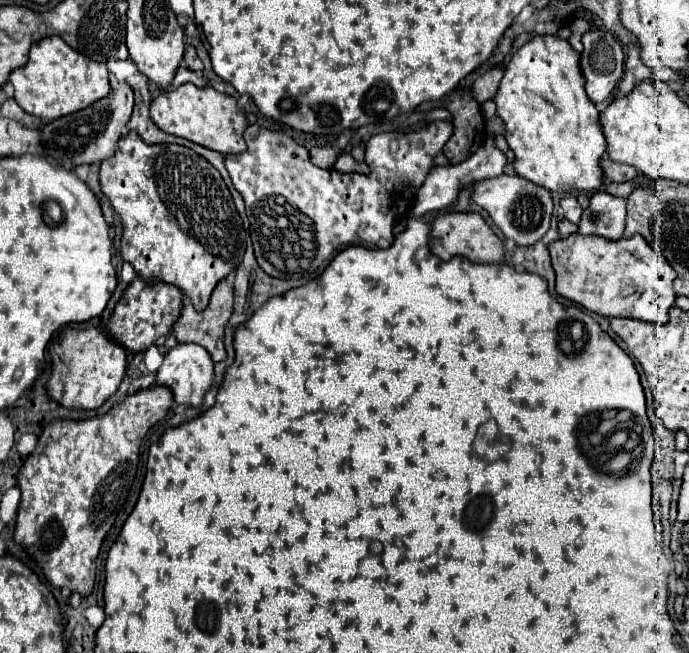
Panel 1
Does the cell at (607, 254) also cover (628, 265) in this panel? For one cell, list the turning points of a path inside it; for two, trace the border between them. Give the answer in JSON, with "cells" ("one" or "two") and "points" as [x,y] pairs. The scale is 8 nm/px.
{"cells":"one","points":[[618,263]]}

